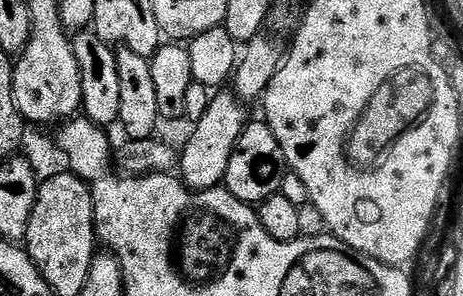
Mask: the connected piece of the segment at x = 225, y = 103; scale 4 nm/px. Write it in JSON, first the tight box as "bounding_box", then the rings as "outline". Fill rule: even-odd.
{"bounding_box":[181,93,249,190],"outline":[[[234,93],[218,94],[212,97],[205,116],[194,123],[195,131],[183,150],[181,146],[181,177],[192,190],[214,190],[226,179],[229,156],[233,156],[237,140],[249,121],[248,107]]]}

